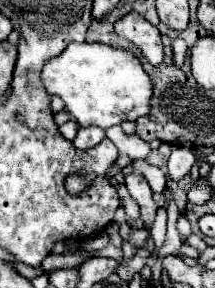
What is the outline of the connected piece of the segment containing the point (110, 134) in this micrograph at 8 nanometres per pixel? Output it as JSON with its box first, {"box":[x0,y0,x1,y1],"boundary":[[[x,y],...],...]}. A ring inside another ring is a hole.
{"box":[106,125,150,159],"boundary":[[[120,125],[106,129],[106,137],[118,147],[122,155],[128,155],[130,159],[146,159],[150,153],[150,145],[146,141],[142,141],[138,135],[126,135]]]}

